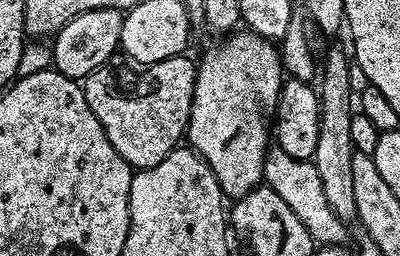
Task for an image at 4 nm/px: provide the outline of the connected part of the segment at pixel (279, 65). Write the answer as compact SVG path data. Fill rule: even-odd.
M250 31L239 32L224 36L220 45L209 46L203 58L198 58L191 118L185 134L190 148L206 159L217 183L231 199L244 197L249 191L258 189L263 181L263 162L267 160L269 148L269 114L279 104L279 92L285 80L283 58L276 42Z

